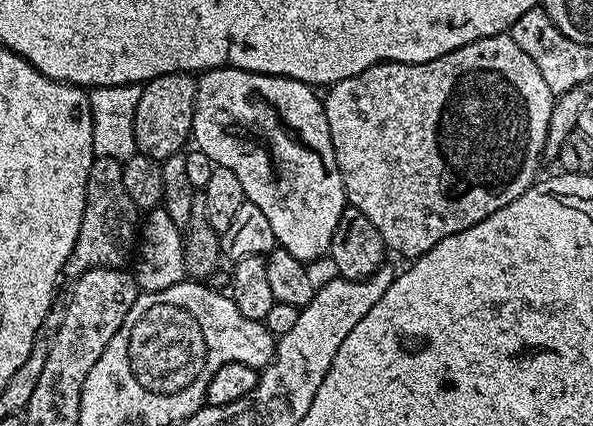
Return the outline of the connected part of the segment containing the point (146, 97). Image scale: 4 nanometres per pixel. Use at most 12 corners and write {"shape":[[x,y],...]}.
{"shape":[[196,78],[143,83],[137,151],[157,160],[192,136]]}

